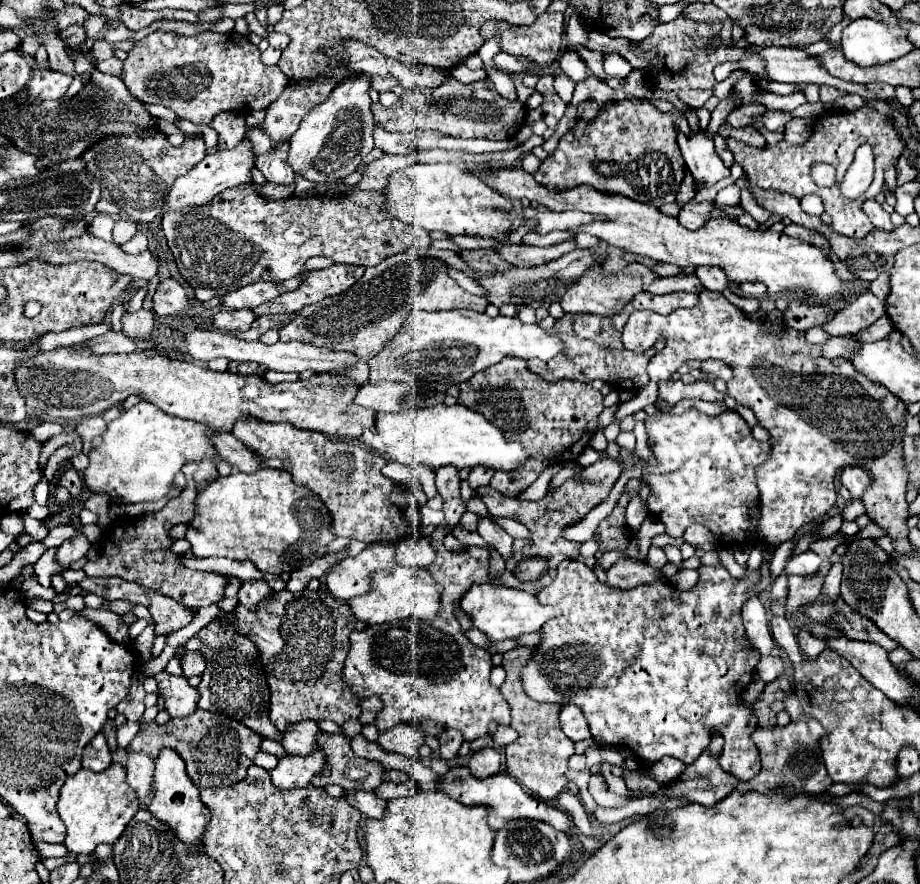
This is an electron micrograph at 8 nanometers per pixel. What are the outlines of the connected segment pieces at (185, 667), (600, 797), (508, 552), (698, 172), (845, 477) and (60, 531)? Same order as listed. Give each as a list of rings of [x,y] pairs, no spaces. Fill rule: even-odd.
[[[188,651],[188,653],[182,657],[182,671],[184,671],[184,677],[202,675],[204,669],[206,669],[204,657],[202,657],[198,651]]]
[[[592,775],[592,777],[590,777],[588,791],[590,791],[590,795],[594,797],[594,801],[596,801],[600,807],[622,807],[622,805],[628,803],[626,797],[608,793],[608,785],[606,785],[606,781],[602,779],[602,775]]]
[[[480,517],[478,519],[478,535],[488,543],[492,545],[504,559],[510,559],[512,557],[512,537],[498,525],[494,523],[492,517]]]
[[[678,131],[678,145],[682,151],[682,157],[686,161],[686,167],[694,175],[694,179],[702,179],[702,187],[712,187],[724,177],[730,175],[730,169],[722,163],[714,149],[714,141],[706,137],[706,133],[700,131],[690,131],[690,135],[684,135]]]
[[[844,467],[840,475],[840,483],[852,493],[854,499],[858,499],[870,487],[870,477],[862,467]]]
[[[60,525],[60,527],[52,527],[48,531],[48,537],[42,541],[46,547],[60,547],[60,543],[64,543],[64,539],[72,537],[76,533],[74,525]]]

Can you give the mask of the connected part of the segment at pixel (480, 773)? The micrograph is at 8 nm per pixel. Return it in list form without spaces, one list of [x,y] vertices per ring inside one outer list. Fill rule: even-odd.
[[[484,747],[484,749],[478,749],[470,755],[468,767],[476,779],[486,779],[486,777],[500,773],[502,757],[494,747]]]

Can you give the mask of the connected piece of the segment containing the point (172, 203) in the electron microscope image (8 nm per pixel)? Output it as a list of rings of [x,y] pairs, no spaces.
[[[244,135],[242,143],[236,145],[234,149],[222,149],[218,153],[206,155],[192,171],[188,171],[186,175],[182,175],[180,179],[174,181],[172,191],[166,197],[164,203],[164,211],[176,211],[180,207],[190,207],[190,205],[206,205],[212,201],[212,197],[216,197],[218,193],[222,193],[224,189],[236,187],[240,183],[248,183],[250,181],[250,171],[256,165],[256,157],[252,153],[252,145],[248,135]]]

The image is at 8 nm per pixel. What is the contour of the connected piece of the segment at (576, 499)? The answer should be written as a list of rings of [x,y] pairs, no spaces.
[[[606,457],[606,459],[596,461],[594,465],[584,469],[584,479],[588,479],[588,483],[576,483],[576,479],[568,479],[556,491],[548,491],[548,495],[544,499],[540,499],[540,501],[510,499],[510,497],[504,497],[502,493],[498,493],[496,489],[492,489],[490,485],[480,487],[480,491],[476,491],[476,493],[482,497],[482,501],[486,503],[492,517],[510,517],[510,519],[516,519],[516,521],[520,521],[522,525],[528,527],[528,531],[532,533],[530,535],[532,547],[522,551],[520,557],[530,557],[530,555],[546,557],[548,563],[550,563],[550,575],[544,575],[538,581],[546,579],[550,583],[556,577],[556,567],[558,567],[560,561],[576,559],[580,555],[580,543],[566,541],[564,539],[564,529],[578,523],[578,521],[582,521],[590,509],[594,509],[598,503],[602,503],[608,497],[608,493],[612,491],[616,479],[620,477],[622,469],[624,469],[622,461],[612,461],[612,459]]]

